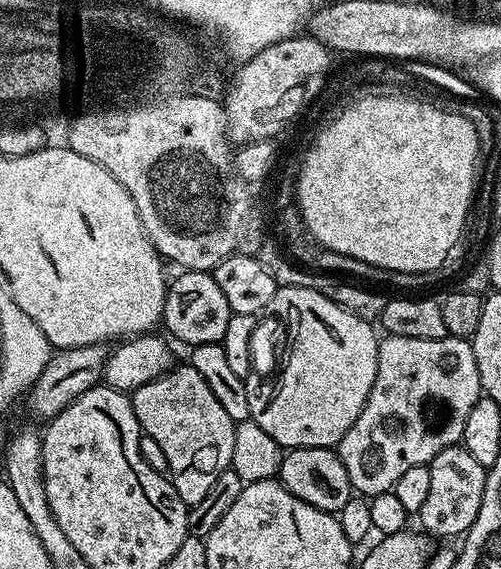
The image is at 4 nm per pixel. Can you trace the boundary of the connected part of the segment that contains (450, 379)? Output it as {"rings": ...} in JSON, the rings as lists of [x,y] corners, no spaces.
{"rings":[[[390,333],[382,336],[377,343],[377,370],[375,371],[375,383],[371,387],[371,395],[367,395],[367,403],[363,411],[359,411],[359,419],[351,423],[351,431],[343,435],[343,439],[335,447],[335,452],[340,457],[343,467],[347,467],[347,475],[351,479],[354,490],[361,495],[372,495],[375,493],[388,493],[392,490],[394,483],[403,475],[403,471],[411,467],[428,465],[447,447],[458,444],[463,435],[463,427],[467,423],[467,415],[471,415],[471,407],[483,396],[481,380],[479,379],[479,367],[475,363],[472,344],[463,338],[445,336],[443,339],[411,339],[407,335],[395,335]]]}

